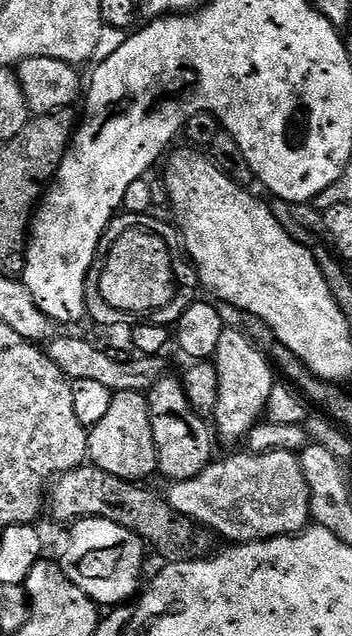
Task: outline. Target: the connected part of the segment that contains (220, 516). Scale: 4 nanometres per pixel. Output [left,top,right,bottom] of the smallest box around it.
[168,450,312,545]

